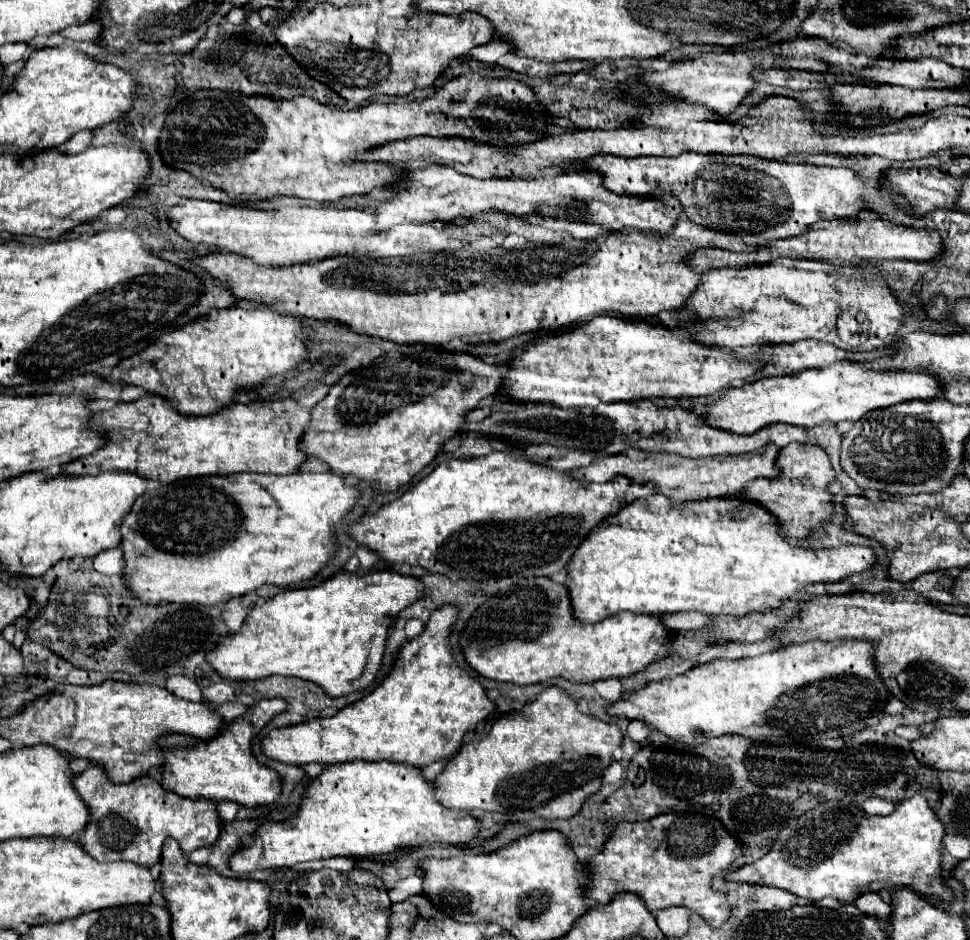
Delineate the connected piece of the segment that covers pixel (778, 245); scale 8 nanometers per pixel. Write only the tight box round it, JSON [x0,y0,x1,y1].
[766,218,942,262]

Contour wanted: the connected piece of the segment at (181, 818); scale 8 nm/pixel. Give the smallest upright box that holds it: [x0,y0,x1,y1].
[72,764,222,868]

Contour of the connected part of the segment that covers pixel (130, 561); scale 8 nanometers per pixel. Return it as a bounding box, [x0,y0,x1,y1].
[120,472,360,604]

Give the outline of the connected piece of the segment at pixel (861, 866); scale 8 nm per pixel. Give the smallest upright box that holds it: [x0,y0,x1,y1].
[724,794,952,902]

